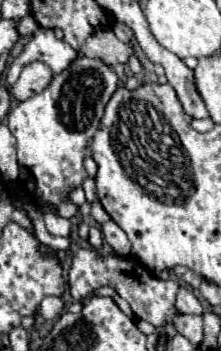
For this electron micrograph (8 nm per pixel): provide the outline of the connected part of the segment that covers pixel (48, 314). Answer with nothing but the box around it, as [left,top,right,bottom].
[38,296,64,320]

